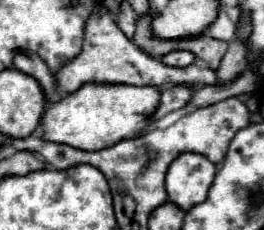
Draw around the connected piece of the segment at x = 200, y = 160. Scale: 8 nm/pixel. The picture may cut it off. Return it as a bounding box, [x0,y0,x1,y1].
[166,153,216,211]

